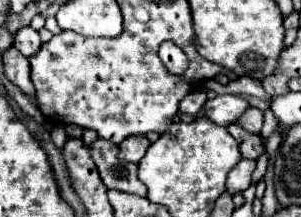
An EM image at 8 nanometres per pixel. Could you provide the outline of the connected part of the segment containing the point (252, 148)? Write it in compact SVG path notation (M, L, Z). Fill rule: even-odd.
M239 124L227 126L227 132L239 142L239 148L241 148L243 158L247 158L247 160L257 160L261 154L265 154L265 144L261 142L261 136L245 132Z

